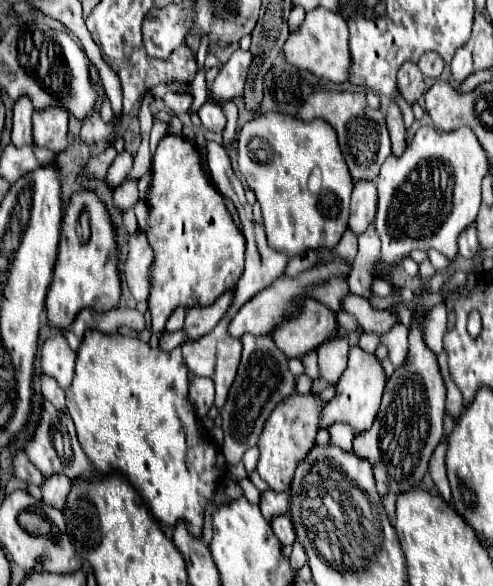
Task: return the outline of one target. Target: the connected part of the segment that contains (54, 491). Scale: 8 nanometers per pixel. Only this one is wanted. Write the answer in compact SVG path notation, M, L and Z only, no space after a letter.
M54 474L50 478L44 480L42 484L42 494L44 494L44 504L52 506L52 508L58 508L62 510L66 506L66 498L68 498L68 492L72 488L72 480L62 476L62 474Z

